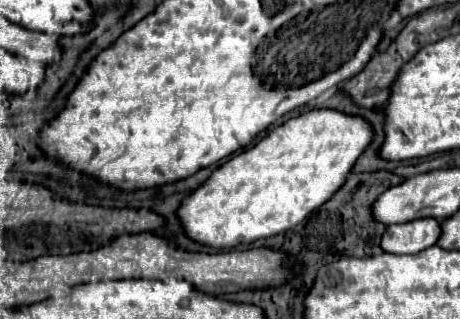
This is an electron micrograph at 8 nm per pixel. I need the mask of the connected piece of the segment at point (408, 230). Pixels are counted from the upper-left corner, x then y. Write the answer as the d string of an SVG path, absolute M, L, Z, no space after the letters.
M418 219L400 225L388 225L380 247L386 253L404 255L404 253L420 253L434 245L440 237L440 223L436 219Z

